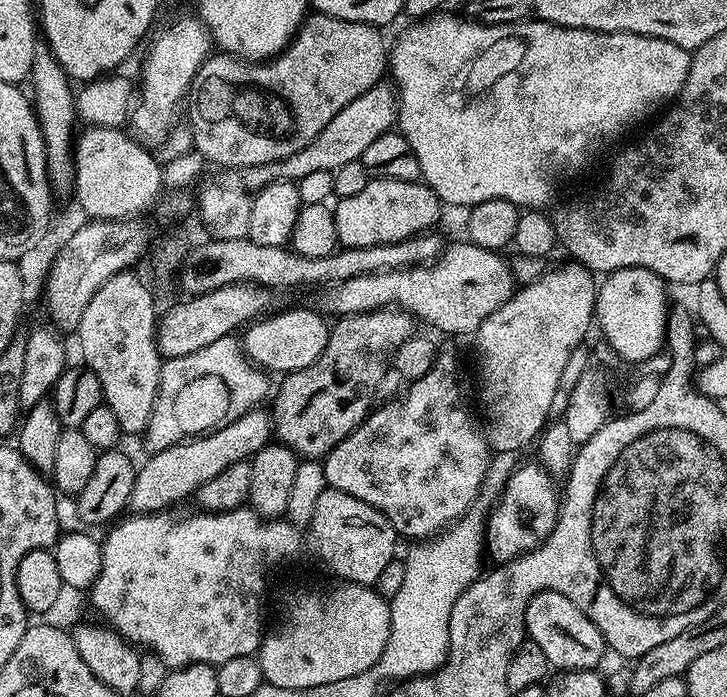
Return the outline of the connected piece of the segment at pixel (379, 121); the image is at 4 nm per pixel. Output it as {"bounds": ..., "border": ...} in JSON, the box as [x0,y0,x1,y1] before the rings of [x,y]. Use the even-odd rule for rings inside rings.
{"bounds":[242,82,398,190],"border":[[[381,82],[372,87],[366,94],[354,98],[350,106],[338,110],[330,122],[298,154],[290,154],[290,158],[270,162],[262,166],[243,169],[242,184],[245,189],[259,190],[268,187],[276,180],[291,180],[293,182],[306,178],[306,174],[315,174],[317,170],[333,172],[338,166],[346,166],[346,162],[359,160],[360,156],[383,132],[389,131],[397,123],[396,110],[398,107],[398,93],[391,83]]]}

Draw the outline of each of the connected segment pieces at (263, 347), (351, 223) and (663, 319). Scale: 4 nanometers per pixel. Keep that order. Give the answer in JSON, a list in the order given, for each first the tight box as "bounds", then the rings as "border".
[{"bounds":[242,308,329,374],"border":[[[306,308],[281,310],[265,316],[245,327],[242,332],[242,347],[245,356],[265,373],[287,374],[310,366],[326,350],[329,321],[319,311]]]},{"bounds":[334,178,442,248],"border":[[[372,178],[368,185],[358,194],[350,198],[339,198],[334,204],[334,226],[337,241],[343,247],[357,248],[358,246],[382,246],[402,242],[419,232],[426,232],[437,227],[436,219],[440,216],[442,201],[434,194],[434,190],[420,180],[398,182],[394,178]]]},{"bounds":[595,268,670,364],"border":[[[623,268],[607,273],[599,281],[596,294],[595,323],[604,331],[607,347],[621,361],[633,360],[640,364],[656,356],[666,344],[670,303],[664,293],[666,281],[645,268]]]}]

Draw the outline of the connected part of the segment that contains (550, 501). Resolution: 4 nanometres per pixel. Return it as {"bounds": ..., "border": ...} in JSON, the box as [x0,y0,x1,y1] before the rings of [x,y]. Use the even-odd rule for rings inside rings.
{"bounds":[484,463,562,565],"border":[[[521,463],[505,482],[496,505],[487,513],[484,539],[487,555],[493,556],[497,565],[507,564],[519,556],[533,552],[547,540],[560,516],[562,492],[551,472],[543,464]]]}

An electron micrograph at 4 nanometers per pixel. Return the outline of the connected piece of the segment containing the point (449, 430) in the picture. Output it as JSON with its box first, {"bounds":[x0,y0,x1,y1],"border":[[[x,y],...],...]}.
{"bounds":[322,347,494,542],"border":[[[441,347],[436,353],[436,360],[430,366],[430,370],[426,370],[426,374],[422,374],[422,378],[411,381],[407,388],[408,393],[401,400],[392,400],[389,404],[382,405],[381,408],[380,405],[373,407],[366,419],[349,436],[342,438],[342,442],[338,442],[338,446],[334,446],[334,450],[330,450],[330,454],[324,457],[322,463],[328,487],[342,490],[342,494],[350,494],[350,498],[358,498],[358,502],[366,502],[366,506],[377,508],[392,523],[397,537],[409,536],[409,541],[421,542],[440,536],[445,530],[451,529],[460,517],[471,511],[477,503],[476,495],[481,494],[484,487],[488,465],[491,463],[494,453],[489,445],[487,435],[482,431],[481,425],[480,428],[476,425],[476,420],[472,417],[467,402],[464,401],[464,392],[460,389],[460,360],[456,357],[454,349]]]}

